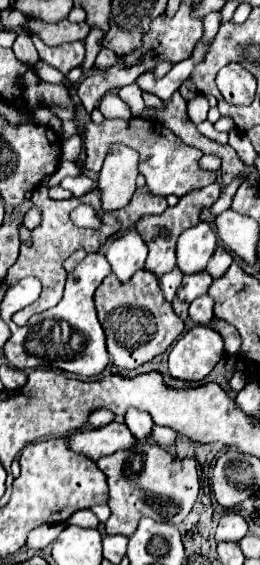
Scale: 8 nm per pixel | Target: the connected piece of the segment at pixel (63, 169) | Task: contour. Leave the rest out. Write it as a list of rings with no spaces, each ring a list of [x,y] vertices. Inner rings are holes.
[[[67,160],[61,161],[55,173],[44,180],[44,186],[52,188],[58,186],[60,181],[66,176],[80,176],[82,174],[82,168],[75,162]]]

